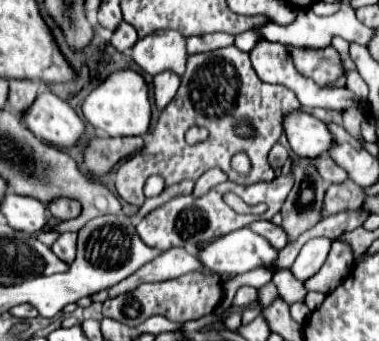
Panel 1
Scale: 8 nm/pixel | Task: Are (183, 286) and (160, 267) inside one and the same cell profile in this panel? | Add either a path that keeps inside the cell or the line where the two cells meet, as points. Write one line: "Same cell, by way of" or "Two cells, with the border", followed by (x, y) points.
Two cells, with the border (162, 281), (167, 281), (170, 279), (181, 277), (182, 275), (186, 275), (186, 273), (208, 271)

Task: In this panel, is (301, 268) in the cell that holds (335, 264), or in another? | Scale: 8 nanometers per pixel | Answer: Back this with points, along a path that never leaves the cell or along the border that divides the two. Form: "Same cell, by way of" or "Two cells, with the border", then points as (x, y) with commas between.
Two cells, with the border (304, 282), (309, 281), (320, 271), (328, 258), (328, 253), (334, 241)

